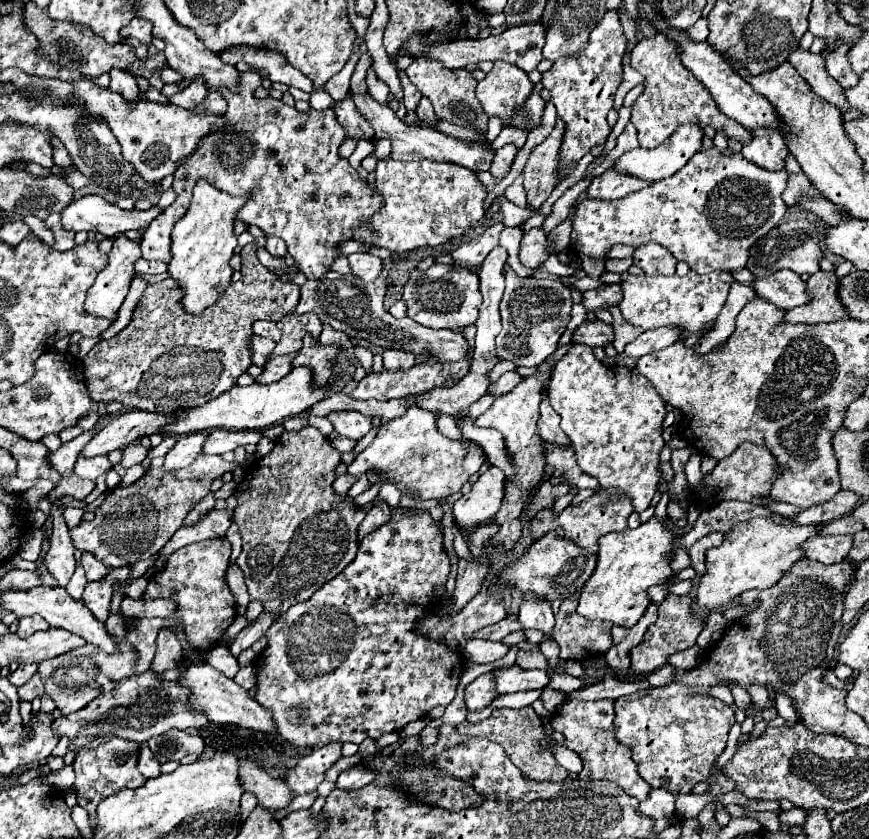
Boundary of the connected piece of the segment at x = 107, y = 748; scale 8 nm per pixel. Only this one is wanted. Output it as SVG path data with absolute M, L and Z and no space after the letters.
M110 738L108 742L100 744L94 750L80 750L76 754L76 760L74 760L76 800L88 812L90 820L92 820L92 814L96 814L96 806L104 798L116 794L122 788L140 788L140 786L144 786L146 778L136 768L138 754L140 754L140 744L132 742L132 740L124 740L124 738Z

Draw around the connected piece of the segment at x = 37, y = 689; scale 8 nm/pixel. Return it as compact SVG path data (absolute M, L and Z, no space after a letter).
M36 672L24 686L18 688L18 696L20 696L20 700L28 700L28 702L30 702L32 698L42 696L42 694L44 694L44 684L42 684L38 672Z

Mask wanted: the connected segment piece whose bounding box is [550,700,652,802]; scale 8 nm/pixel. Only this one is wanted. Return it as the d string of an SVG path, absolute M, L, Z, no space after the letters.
M566 700L550 718L554 730L564 734L564 744L574 750L580 758L584 768L578 772L580 780L610 780L622 786L630 796L638 798L640 802L648 798L652 786L642 780L636 770L636 762L632 760L630 748L620 744L614 736L614 700Z

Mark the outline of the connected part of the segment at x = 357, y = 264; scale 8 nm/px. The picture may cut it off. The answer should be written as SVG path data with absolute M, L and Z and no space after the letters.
M350 254L348 262L354 270L354 276L360 280L376 280L382 270L382 260L374 254Z

